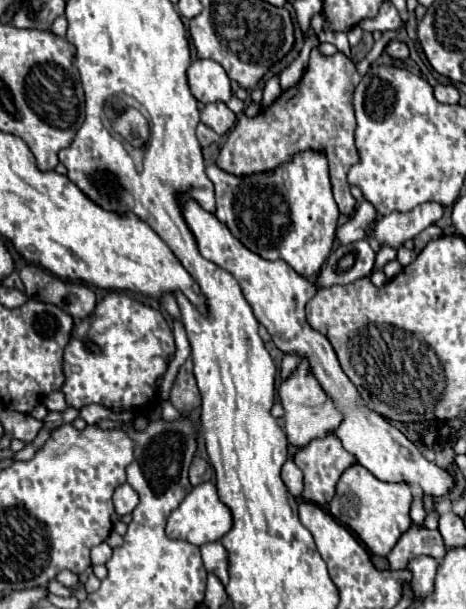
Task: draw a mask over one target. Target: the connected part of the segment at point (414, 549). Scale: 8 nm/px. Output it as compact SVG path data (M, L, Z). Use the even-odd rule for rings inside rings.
M413 524L395 544L395 548L389 552L389 568L391 570L403 570L407 562L415 556L431 556L435 560L441 560L445 556L447 548L443 544L443 538L439 530L427 530L423 526Z

